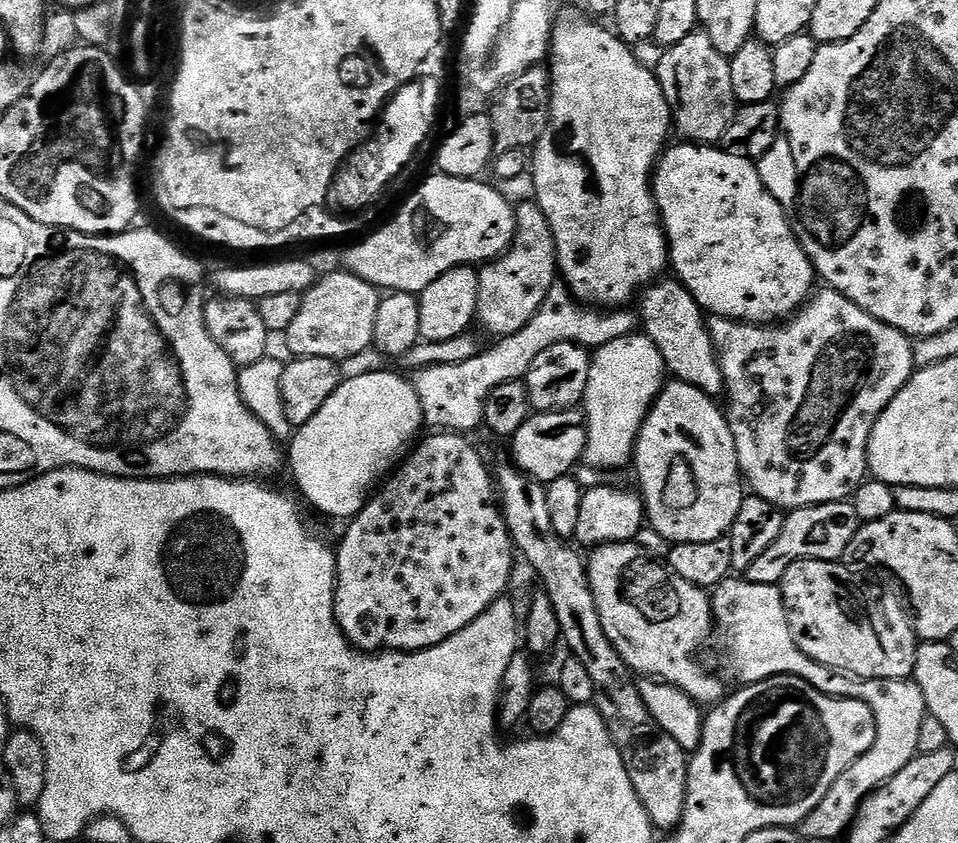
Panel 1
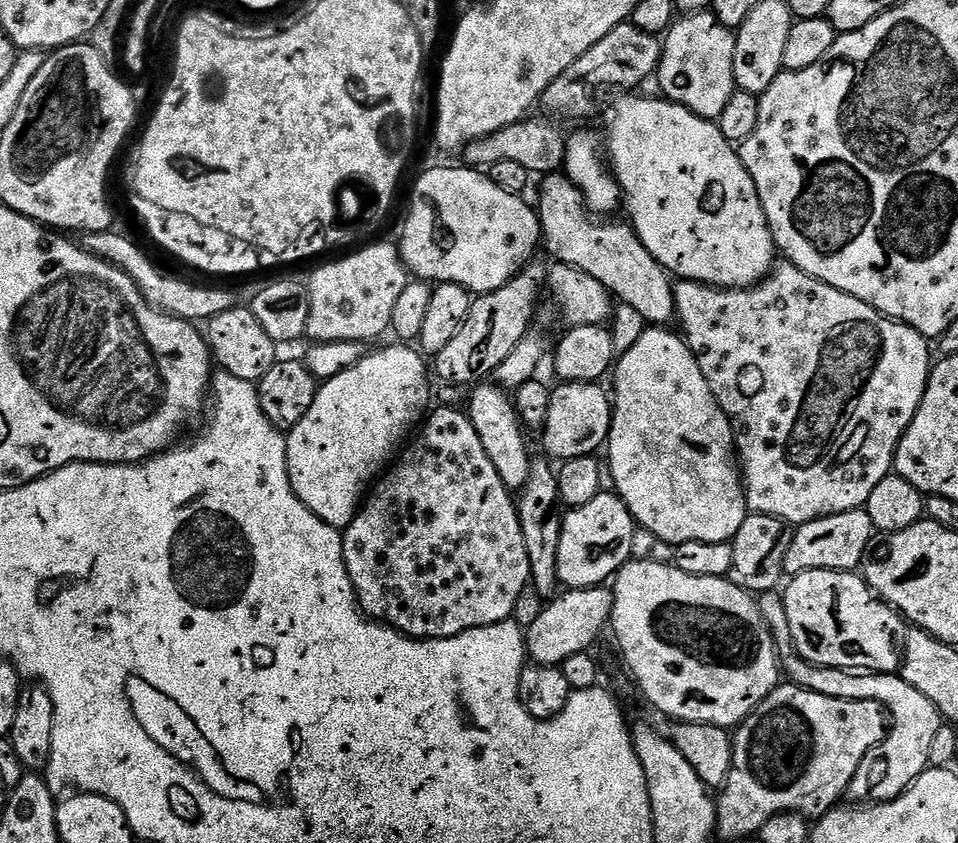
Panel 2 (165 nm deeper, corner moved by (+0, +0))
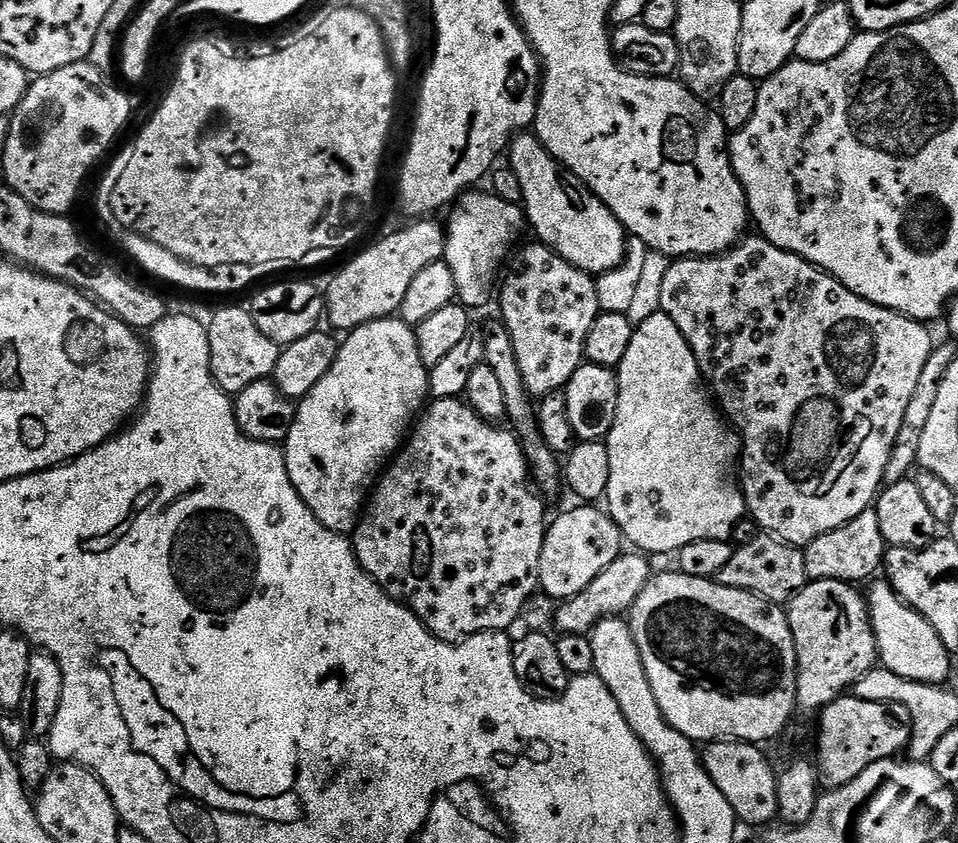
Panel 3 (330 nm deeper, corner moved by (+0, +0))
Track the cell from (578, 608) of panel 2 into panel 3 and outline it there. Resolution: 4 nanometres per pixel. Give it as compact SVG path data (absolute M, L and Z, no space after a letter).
M625 551L614 562L610 562L610 566L606 566L606 570L602 570L602 574L598 574L598 578L594 578L594 582L582 590L582 594L574 594L557 607L555 627L561 628L559 631L565 636L583 636L591 633L605 618L623 617L654 575L648 560L651 559L639 551Z

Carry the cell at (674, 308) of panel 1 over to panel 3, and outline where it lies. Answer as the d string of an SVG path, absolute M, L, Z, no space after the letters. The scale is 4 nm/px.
M520 134L513 139L506 152L507 163L518 174L518 182L522 182L524 195L522 207L526 213L527 223L536 231L535 239L547 248L552 248L566 262L584 272L601 274L610 272L624 261L625 248L629 237L620 225L620 220L605 204L578 179L569 168L556 161L542 146L542 142L534 134Z

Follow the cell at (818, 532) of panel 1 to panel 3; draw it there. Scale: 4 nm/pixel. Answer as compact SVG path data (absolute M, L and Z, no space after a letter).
M874 510L858 514L858 518L846 522L846 526L814 538L814 542L810 542L804 549L809 581L840 580L850 585L855 585L856 580L871 581L871 576L876 571L881 571L885 555L886 545L882 526L879 525L878 514Z

